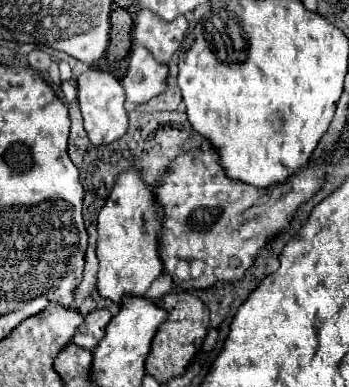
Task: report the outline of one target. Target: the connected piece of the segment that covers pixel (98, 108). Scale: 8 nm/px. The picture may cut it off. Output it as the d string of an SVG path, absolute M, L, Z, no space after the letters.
M88 69L78 77L78 103L84 117L84 127L92 145L108 145L128 131L128 113L124 109L124 89L120 81L106 71Z

